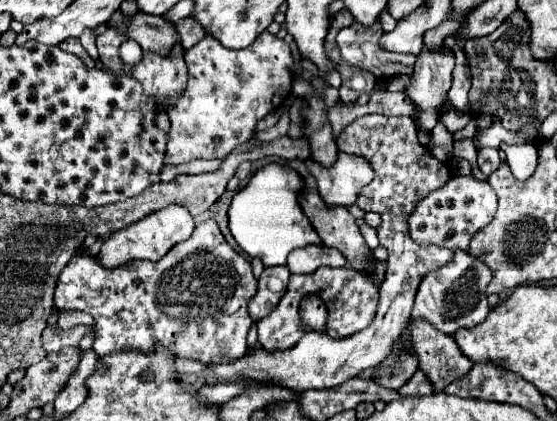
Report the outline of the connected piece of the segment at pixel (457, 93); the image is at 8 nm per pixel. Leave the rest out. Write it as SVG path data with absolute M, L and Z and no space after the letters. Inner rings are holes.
M454 35L448 36L444 44L455 49L455 69L453 69L453 85L449 89L449 97L451 103L455 105L455 109L467 109L467 93L471 89L471 75L469 75L469 67L467 67L467 59L465 53L456 48Z

